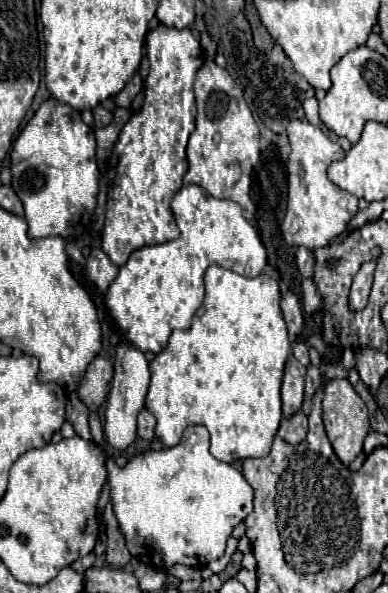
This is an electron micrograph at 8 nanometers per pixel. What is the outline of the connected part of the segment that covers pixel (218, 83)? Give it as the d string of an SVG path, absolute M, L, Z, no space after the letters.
M207 61L195 77L197 99L197 127L189 137L187 161L189 171L184 184L199 185L215 199L229 199L241 205L247 219L255 217L255 205L251 201L251 173L259 163L259 127L243 99L243 91L237 87L227 69L221 69L213 61Z

